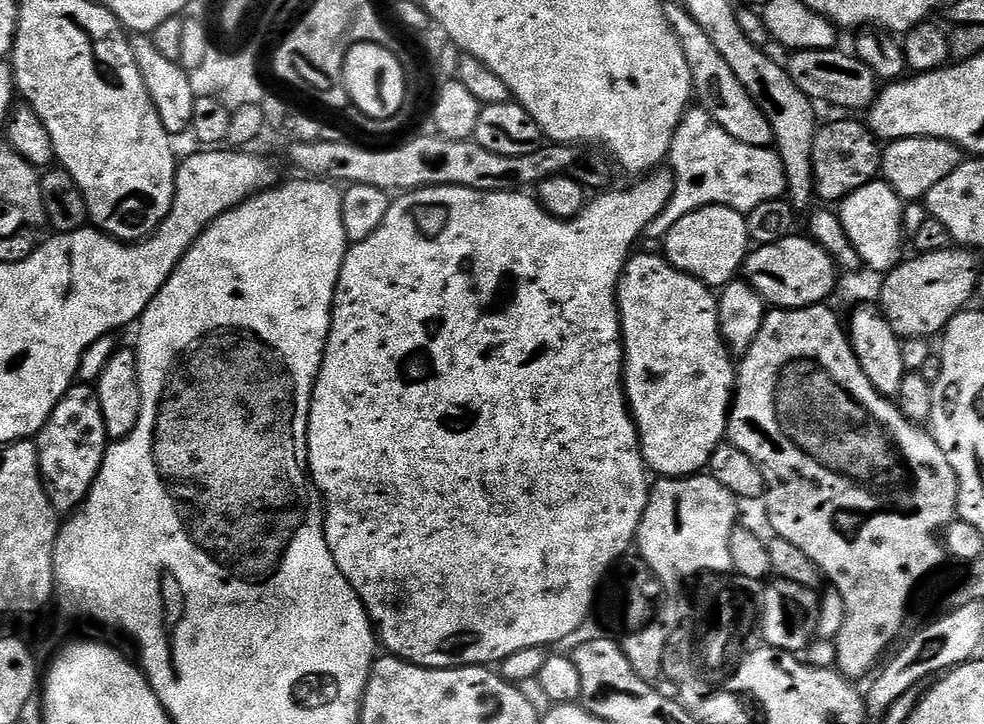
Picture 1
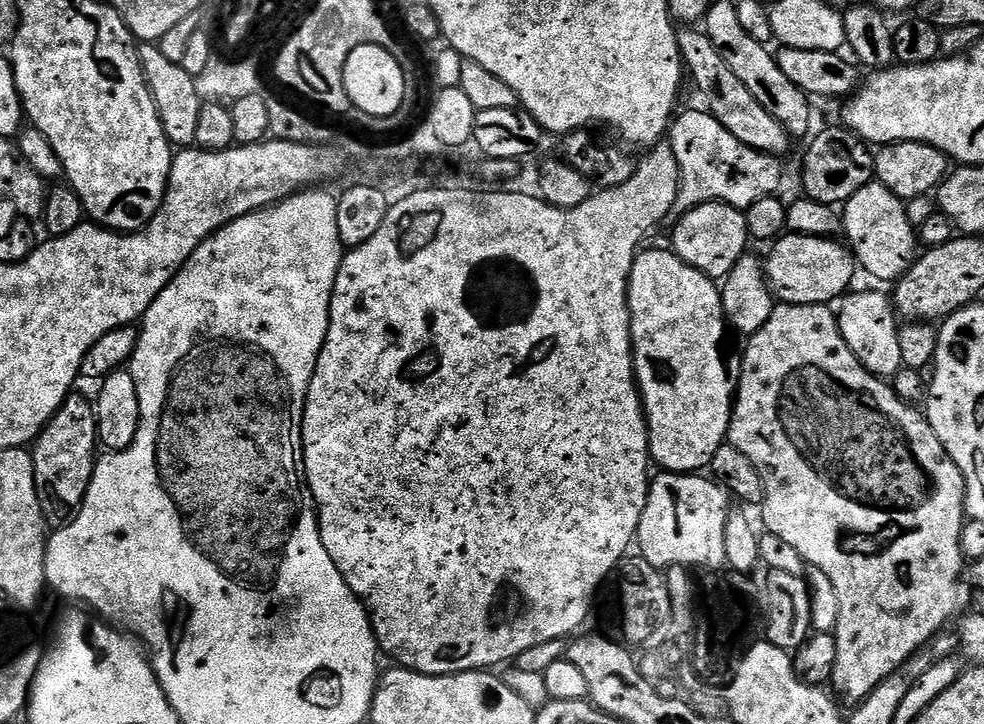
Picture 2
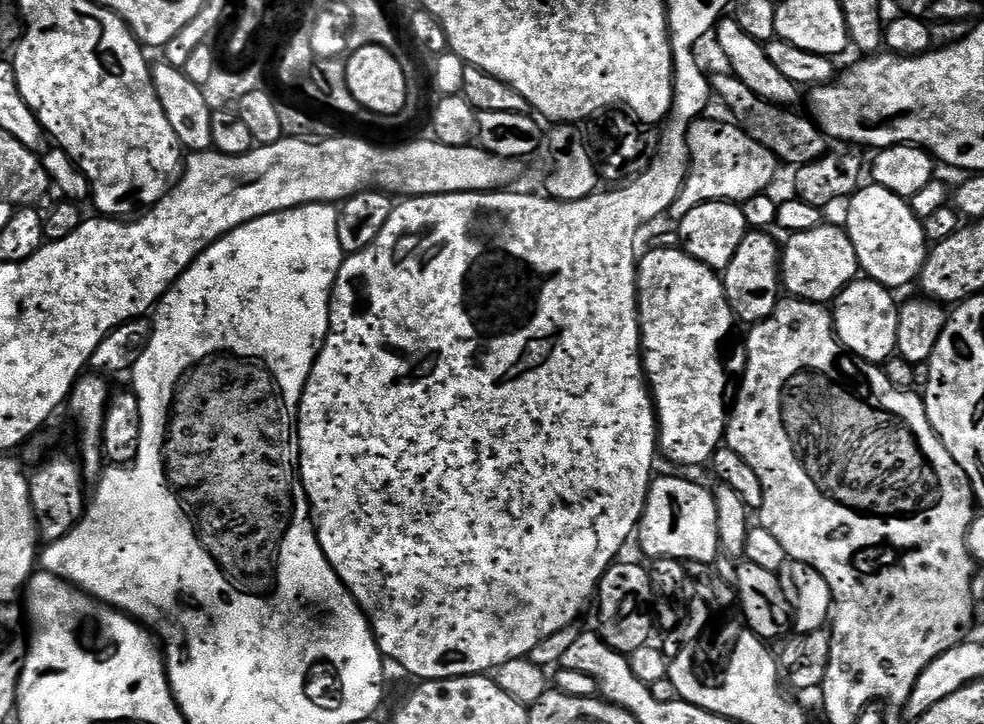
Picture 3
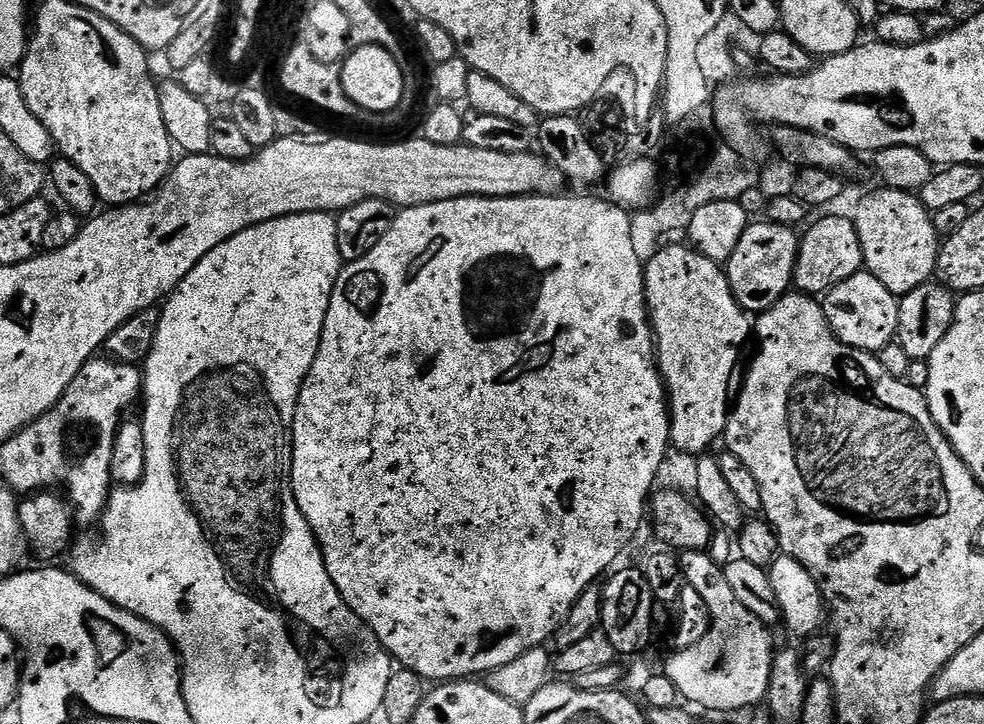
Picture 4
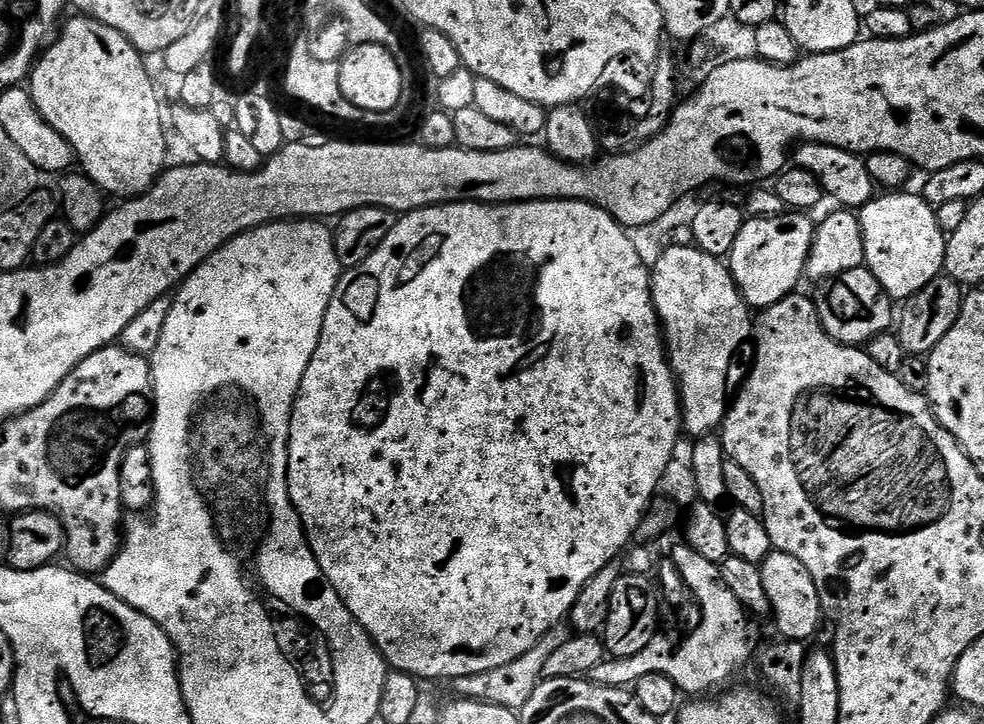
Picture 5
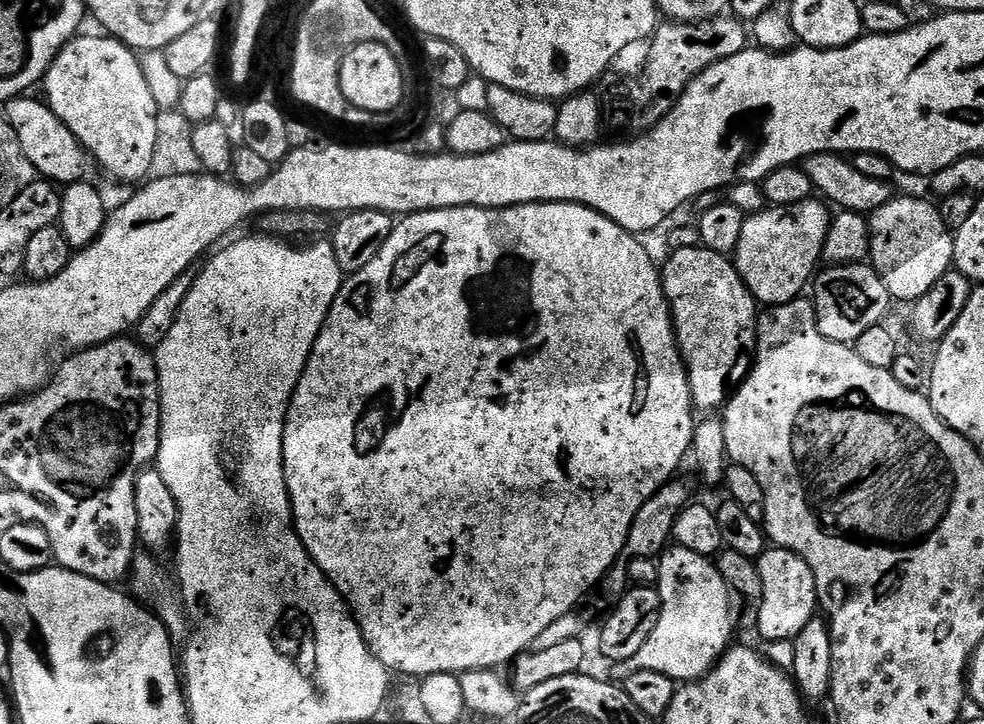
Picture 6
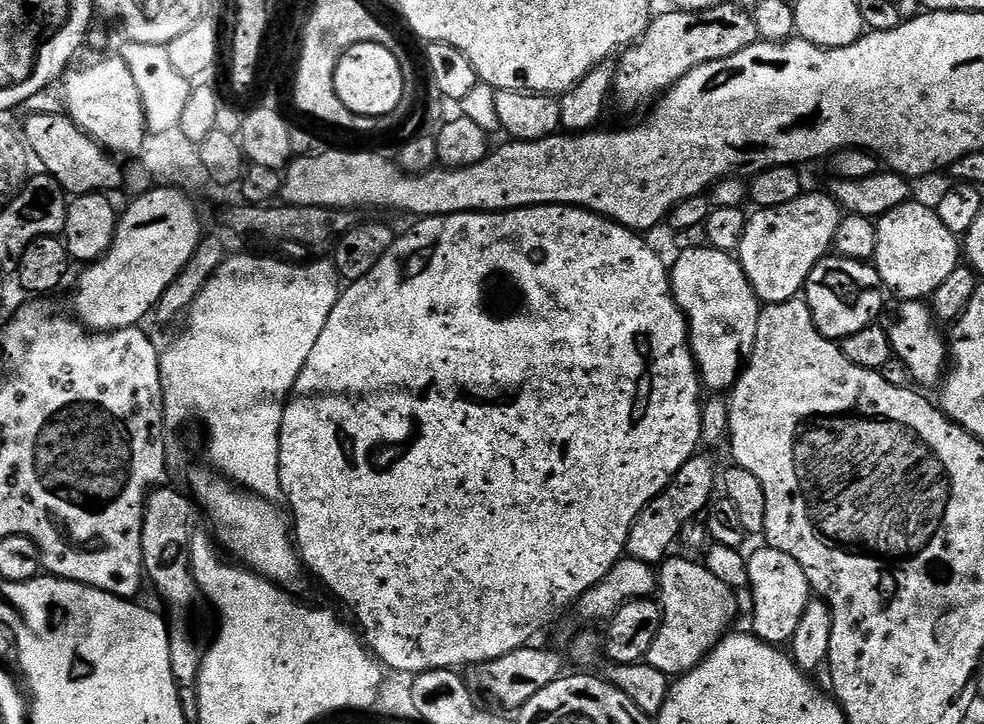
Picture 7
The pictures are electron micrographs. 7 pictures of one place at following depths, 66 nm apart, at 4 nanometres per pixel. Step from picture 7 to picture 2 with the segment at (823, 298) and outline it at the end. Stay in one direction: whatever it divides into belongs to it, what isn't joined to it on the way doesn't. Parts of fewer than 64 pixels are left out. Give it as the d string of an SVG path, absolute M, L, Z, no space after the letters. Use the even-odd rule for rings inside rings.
M855 292L845 295L838 304L842 338L846 346L854 350L854 354L862 362L862 366L866 366L866 370L881 378L891 378L904 367L902 350L898 346L898 334L902 324L893 301L889 297L887 300L880 292Z

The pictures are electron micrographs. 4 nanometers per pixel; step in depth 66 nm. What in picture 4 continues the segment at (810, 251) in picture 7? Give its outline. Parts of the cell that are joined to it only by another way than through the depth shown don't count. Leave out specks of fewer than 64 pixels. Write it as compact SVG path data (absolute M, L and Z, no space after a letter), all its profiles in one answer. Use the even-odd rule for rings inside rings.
M749 223L734 254L726 262L730 290L734 298L749 314L759 314L787 296L794 284L796 274L796 255L800 249L798 232L787 224Z

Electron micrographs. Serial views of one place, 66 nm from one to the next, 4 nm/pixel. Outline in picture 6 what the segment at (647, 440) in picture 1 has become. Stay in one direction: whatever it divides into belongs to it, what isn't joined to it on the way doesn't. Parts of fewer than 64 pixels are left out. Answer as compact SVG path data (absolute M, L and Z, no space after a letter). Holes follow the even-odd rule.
M703 246L696 248L678 247L662 265L664 296L672 309L672 322L676 326L676 341L680 347L680 357L688 371L688 381L692 391L693 409L701 413L712 414L725 407L730 396L728 379L744 351L755 349L756 321L758 305L750 290L744 285L744 279L738 274L735 263L725 253L715 252Z

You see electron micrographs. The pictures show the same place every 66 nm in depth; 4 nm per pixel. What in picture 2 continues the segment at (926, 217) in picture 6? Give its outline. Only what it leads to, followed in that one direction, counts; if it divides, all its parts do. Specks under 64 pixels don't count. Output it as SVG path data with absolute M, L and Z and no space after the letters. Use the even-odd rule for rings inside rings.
M873 182L867 184L862 190L858 190L858 194L854 194L854 198L850 198L848 203L843 205L842 219L844 221L843 235L848 236L847 247L855 256L857 265L863 271L865 268L874 279L895 282L912 269L912 263L918 255L918 232L910 222L905 201L897 198L885 184Z

